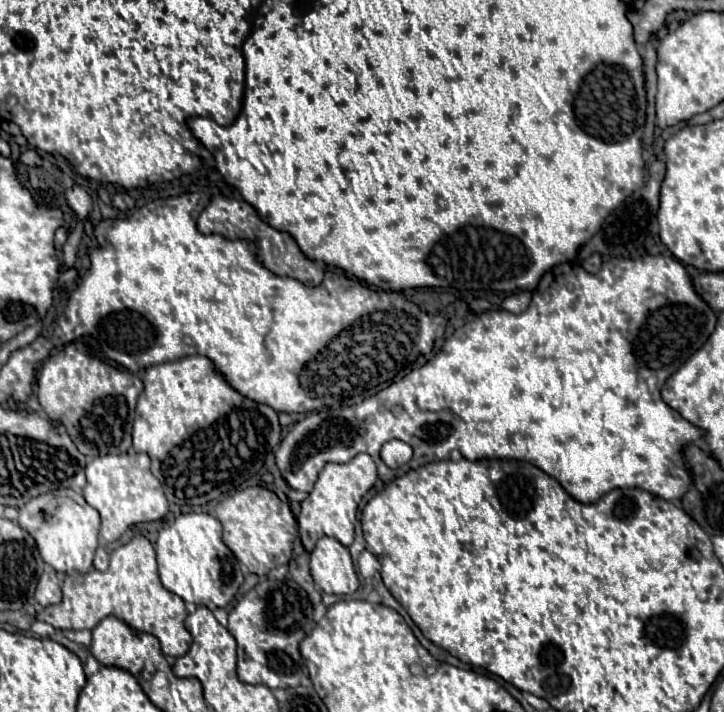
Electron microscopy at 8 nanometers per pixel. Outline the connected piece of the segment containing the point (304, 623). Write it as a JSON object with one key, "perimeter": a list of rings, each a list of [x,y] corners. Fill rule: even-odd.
{"perimeter":[[[291,577],[287,579],[263,579],[257,583],[249,593],[245,593],[235,609],[229,613],[229,633],[237,641],[237,675],[243,683],[251,685],[267,685],[269,689],[275,687],[297,687],[303,675],[303,659],[299,655],[299,643],[305,635],[311,633],[315,627],[313,621],[313,605],[305,589],[301,589]]]}

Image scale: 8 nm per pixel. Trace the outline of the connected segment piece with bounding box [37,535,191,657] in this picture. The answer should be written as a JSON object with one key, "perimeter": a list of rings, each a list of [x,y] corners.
{"perimeter":[[[137,535],[127,545],[117,547],[111,553],[111,563],[107,571],[89,571],[89,573],[71,573],[63,581],[63,601],[49,605],[37,613],[37,621],[45,621],[55,629],[93,629],[101,619],[115,615],[125,621],[129,627],[155,635],[161,643],[163,655],[183,657],[191,645],[191,633],[185,629],[187,609],[181,597],[169,593],[157,575],[155,551],[151,543]]]}

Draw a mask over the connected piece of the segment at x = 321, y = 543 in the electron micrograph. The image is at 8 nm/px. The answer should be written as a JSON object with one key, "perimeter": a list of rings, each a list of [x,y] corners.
{"perimeter":[[[321,537],[311,551],[311,575],[315,585],[325,593],[353,595],[359,589],[349,549],[333,537]]]}

